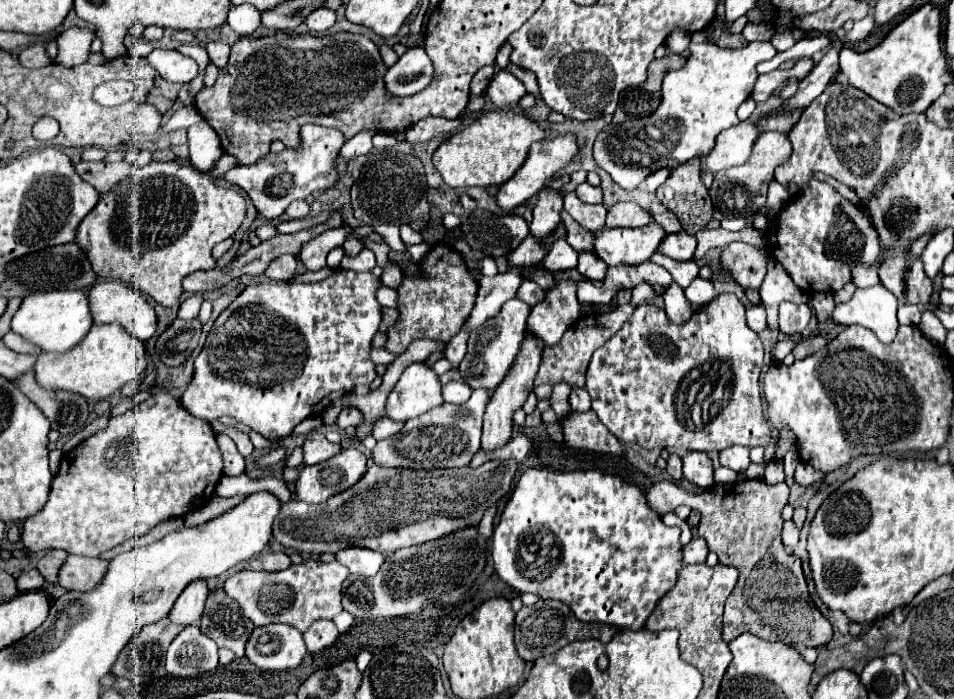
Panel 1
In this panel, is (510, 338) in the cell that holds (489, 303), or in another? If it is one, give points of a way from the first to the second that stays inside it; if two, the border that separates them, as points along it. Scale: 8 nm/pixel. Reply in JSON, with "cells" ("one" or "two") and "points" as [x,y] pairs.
{"cells":"two","points":[[469,332],[475,332],[487,320],[496,317],[504,303],[515,298]]}

